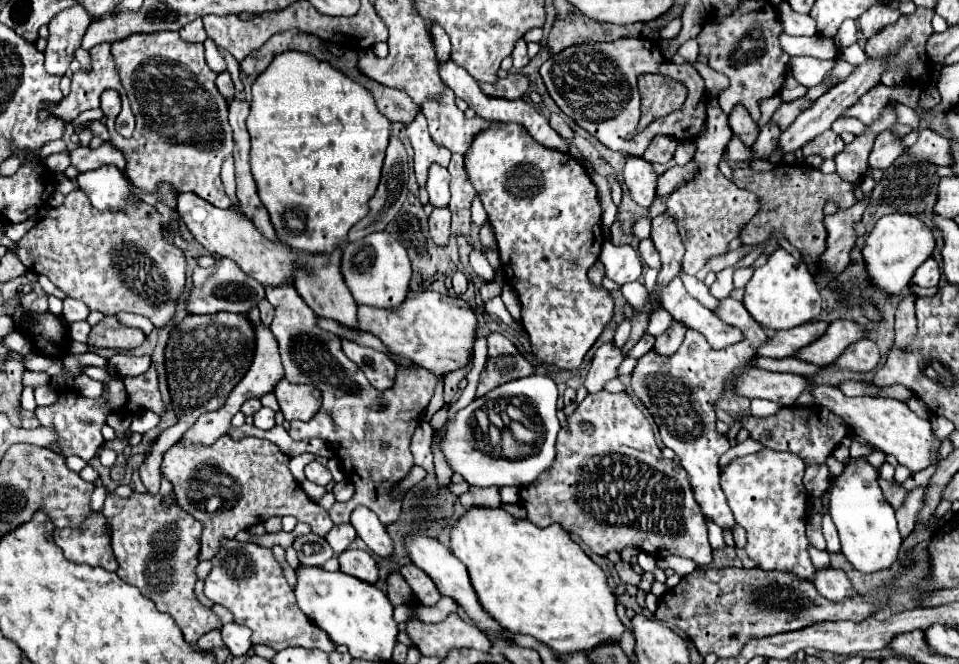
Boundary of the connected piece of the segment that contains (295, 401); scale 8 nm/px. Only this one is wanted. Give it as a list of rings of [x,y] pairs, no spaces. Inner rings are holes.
[[[283,379],[273,393],[285,421],[309,421],[321,407],[321,391],[313,385],[291,385],[287,379]]]

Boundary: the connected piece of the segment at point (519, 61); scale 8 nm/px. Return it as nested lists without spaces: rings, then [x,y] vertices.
[[[519,39],[517,41],[517,45],[515,45],[515,49],[513,49],[513,53],[511,53],[511,57],[513,57],[513,67],[519,71],[521,67],[525,67],[525,65],[529,65],[529,55],[527,55],[527,45],[525,45],[525,41],[523,39]]]

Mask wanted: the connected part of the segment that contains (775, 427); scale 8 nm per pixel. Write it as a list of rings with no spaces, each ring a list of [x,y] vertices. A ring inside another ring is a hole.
[[[809,405],[809,407],[783,407],[779,413],[769,415],[769,417],[743,417],[743,427],[749,429],[751,437],[765,447],[773,451],[789,451],[799,455],[805,465],[813,463],[825,463],[825,459],[833,453],[833,449],[843,441],[843,437],[849,435],[851,427],[833,411],[821,405]]]

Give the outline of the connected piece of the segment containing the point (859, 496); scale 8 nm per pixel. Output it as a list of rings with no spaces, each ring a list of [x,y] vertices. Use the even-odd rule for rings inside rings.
[[[863,457],[851,459],[845,467],[845,473],[837,477],[837,481],[831,481],[831,487],[827,491],[831,499],[829,515],[839,531],[843,555],[861,573],[875,573],[889,569],[897,561],[903,543],[903,537],[899,535],[897,529],[895,511],[885,501],[877,477],[879,471],[869,463],[865,463]]]

